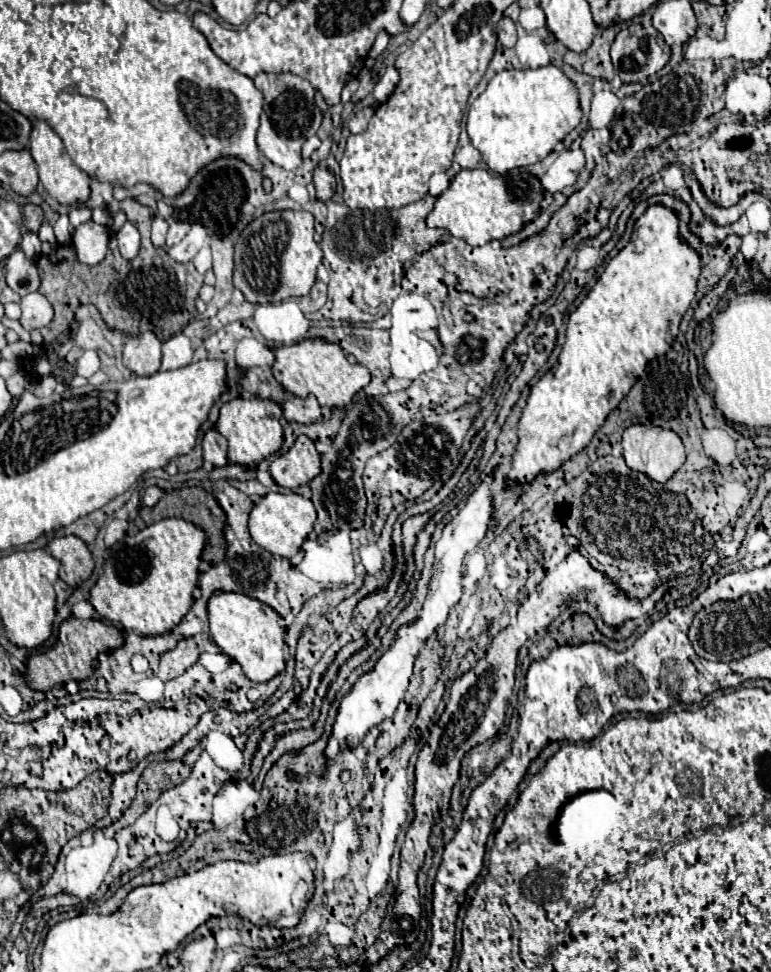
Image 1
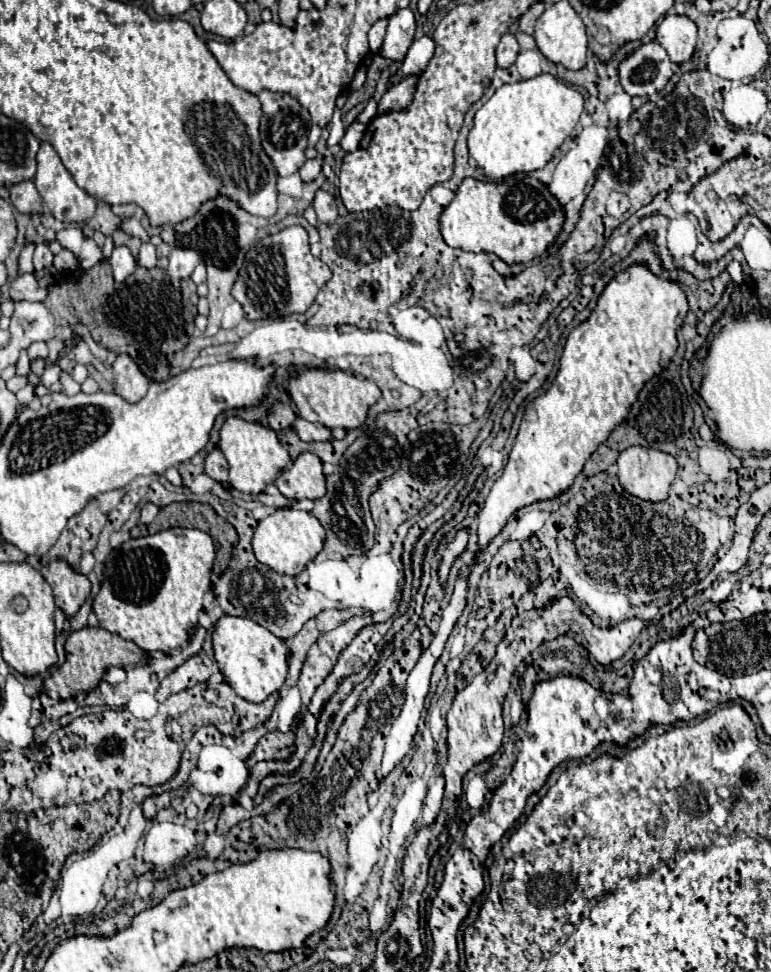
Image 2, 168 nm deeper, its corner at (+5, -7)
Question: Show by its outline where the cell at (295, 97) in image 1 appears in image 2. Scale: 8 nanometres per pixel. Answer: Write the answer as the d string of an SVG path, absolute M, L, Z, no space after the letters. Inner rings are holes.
M261 91L259 101L263 105L263 117L261 117L261 145L269 159L273 161L273 169L279 177L287 177L291 173L297 173L301 165L305 163L305 147L307 137L311 129L311 115L309 111L291 95L287 93L273 93L273 91Z

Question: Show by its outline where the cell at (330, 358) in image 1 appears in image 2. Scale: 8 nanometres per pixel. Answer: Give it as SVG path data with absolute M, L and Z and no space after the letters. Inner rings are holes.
M323 367L301 369L297 375L289 379L287 393L303 419L311 423L321 423L325 427L339 427L339 429L361 427L365 423L369 405L373 405L381 397L381 391L373 381L359 375L345 373L341 369L323 369Z

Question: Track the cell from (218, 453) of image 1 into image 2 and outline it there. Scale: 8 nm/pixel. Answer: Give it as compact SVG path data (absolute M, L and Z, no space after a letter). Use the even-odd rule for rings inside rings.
M215 447L213 451L209 451L207 453L207 457L205 457L205 473L209 475L209 477L213 477L215 481L219 481L219 483L227 483L227 473L229 473L229 467L227 467L227 461L225 461L225 457L223 457L223 453Z

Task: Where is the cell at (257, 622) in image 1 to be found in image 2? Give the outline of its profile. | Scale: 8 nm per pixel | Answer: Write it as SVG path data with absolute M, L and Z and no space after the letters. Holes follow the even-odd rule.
M223 615L215 623L211 639L219 671L225 675L225 681L237 691L239 697L259 703L281 689L287 675L287 647L285 641L273 637L269 629L249 621L249 617Z

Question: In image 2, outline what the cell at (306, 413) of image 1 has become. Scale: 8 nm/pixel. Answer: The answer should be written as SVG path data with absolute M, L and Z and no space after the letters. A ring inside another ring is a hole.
M301 417L295 419L293 429L301 437L301 441L327 441L327 439L331 439L331 431L325 425L309 423L309 421L301 419Z

